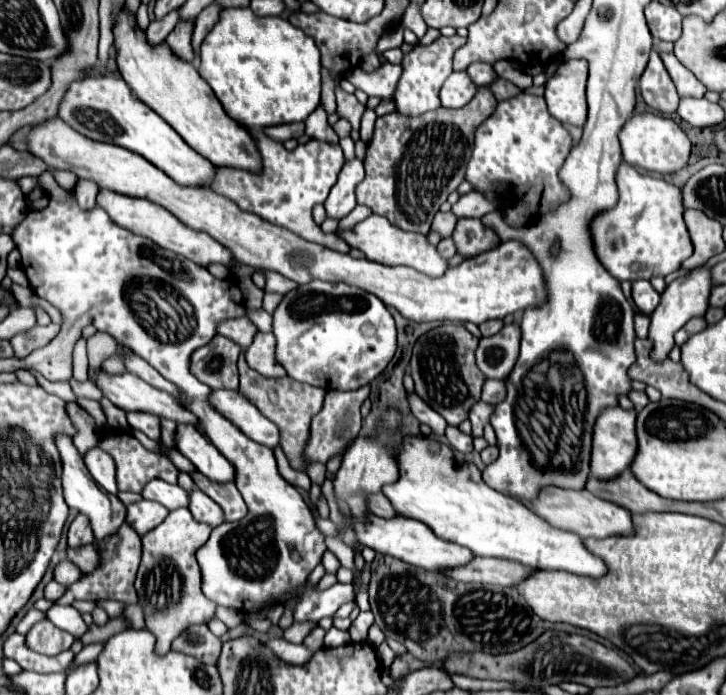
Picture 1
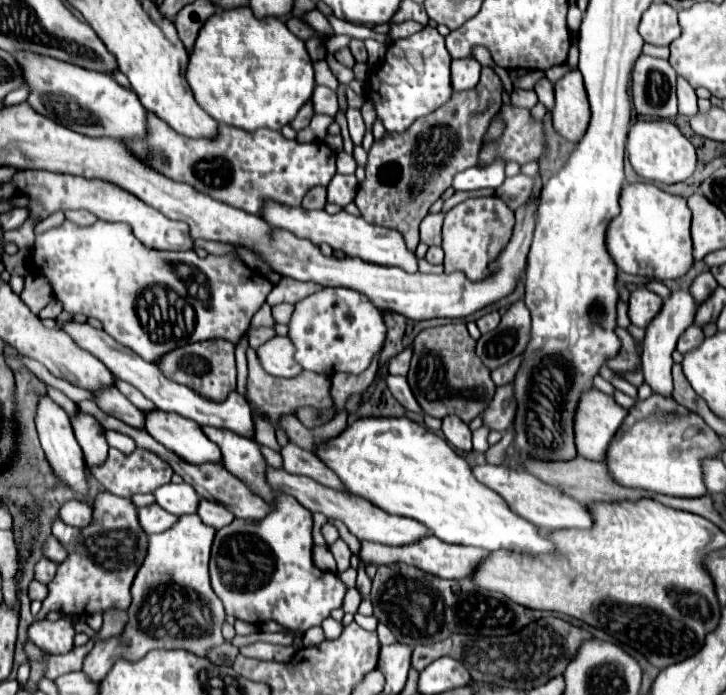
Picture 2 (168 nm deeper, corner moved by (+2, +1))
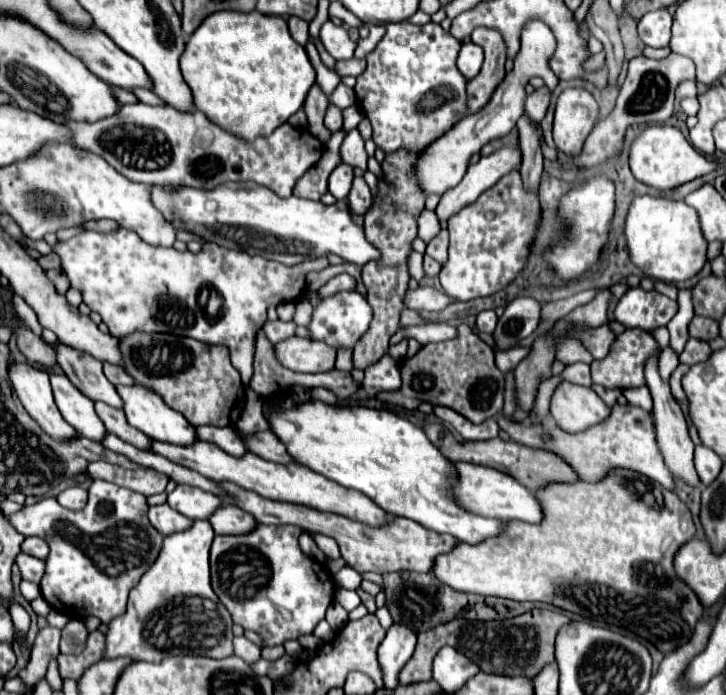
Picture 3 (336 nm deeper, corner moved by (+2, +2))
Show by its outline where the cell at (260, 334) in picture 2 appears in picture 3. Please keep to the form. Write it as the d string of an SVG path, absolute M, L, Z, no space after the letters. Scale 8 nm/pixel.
M267 321L263 325L263 331L265 331L265 337L271 341L271 343L279 343L287 337L291 337L295 333L295 323L289 321L289 323L283 323L283 321Z

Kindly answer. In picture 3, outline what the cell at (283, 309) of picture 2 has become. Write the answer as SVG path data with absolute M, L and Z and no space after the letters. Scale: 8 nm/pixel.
M297 303L297 309L295 309L295 315L293 315L293 321L295 321L297 325L307 327L309 317L311 317L311 311L313 311L313 305L311 305L311 303Z

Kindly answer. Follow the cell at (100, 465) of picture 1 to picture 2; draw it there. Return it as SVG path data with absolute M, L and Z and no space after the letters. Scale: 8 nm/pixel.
M81 408L71 416L71 426L75 432L75 438L85 454L87 466L103 464L107 458L107 440L105 440L105 428L97 422L95 416L85 414Z

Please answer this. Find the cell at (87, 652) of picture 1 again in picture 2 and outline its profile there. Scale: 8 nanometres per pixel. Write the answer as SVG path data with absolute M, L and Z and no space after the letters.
M107 610L103 614L103 628L97 634L97 640L109 638L109 636L119 636L123 632L123 626L127 622L127 612L125 610Z

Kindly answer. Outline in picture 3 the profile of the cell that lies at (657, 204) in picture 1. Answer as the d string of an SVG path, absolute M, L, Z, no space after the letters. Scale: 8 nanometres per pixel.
M637 195L631 201L625 217L625 241L631 263L639 267L647 277L667 283L695 277L707 261L707 241L701 235L697 211L689 209L685 201Z

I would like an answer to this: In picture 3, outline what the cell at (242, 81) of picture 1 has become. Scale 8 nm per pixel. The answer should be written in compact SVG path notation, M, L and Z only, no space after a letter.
M257 11L211 13L205 23L201 23L199 29L189 37L185 53L181 55L181 71L193 91L195 107L225 131L247 141L255 139L257 135L271 135L281 123L297 113L307 97L307 91L315 83L315 69L307 57L307 51L293 41L287 21L283 17L261 15Z

